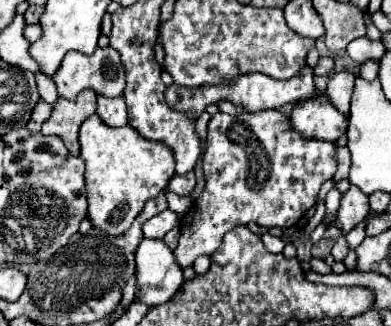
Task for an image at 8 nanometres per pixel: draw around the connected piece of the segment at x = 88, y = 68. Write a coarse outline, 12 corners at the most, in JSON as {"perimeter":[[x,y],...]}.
{"perimeter":[[112,46],[68,52],[52,76],[58,96],[92,88],[122,96],[126,74]]}

